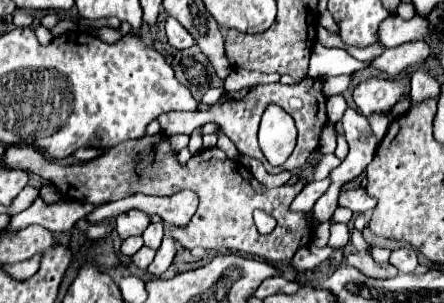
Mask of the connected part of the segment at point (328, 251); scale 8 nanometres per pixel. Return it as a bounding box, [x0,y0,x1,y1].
[293,245,343,271]

